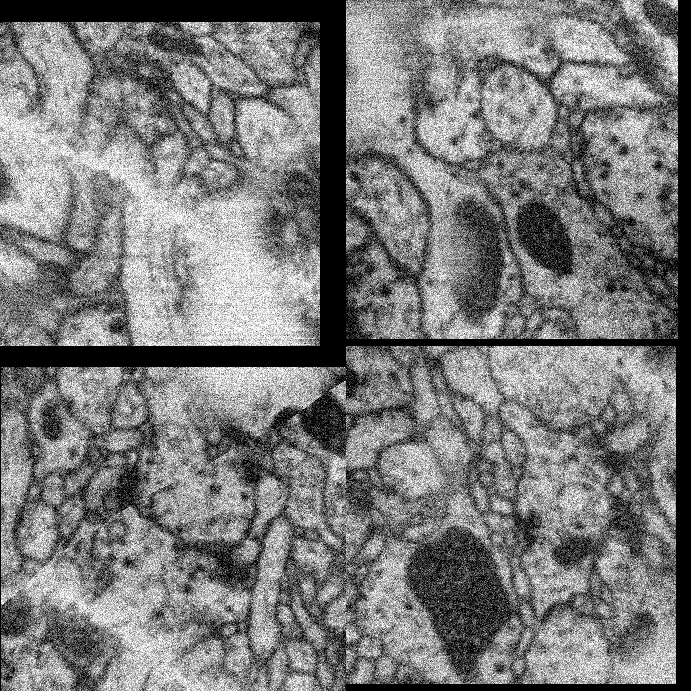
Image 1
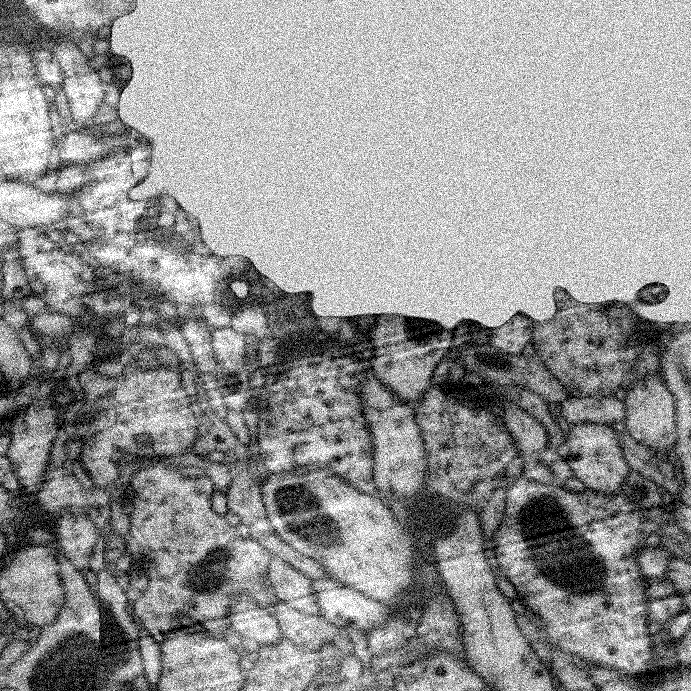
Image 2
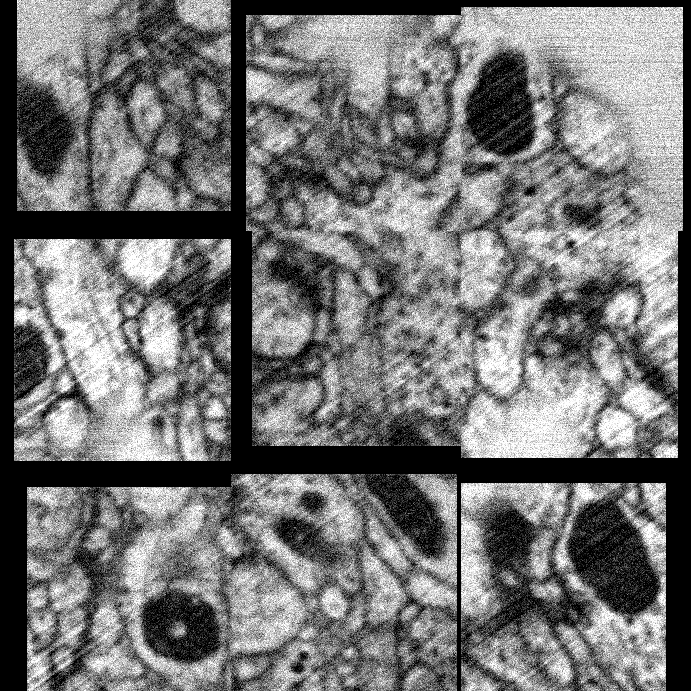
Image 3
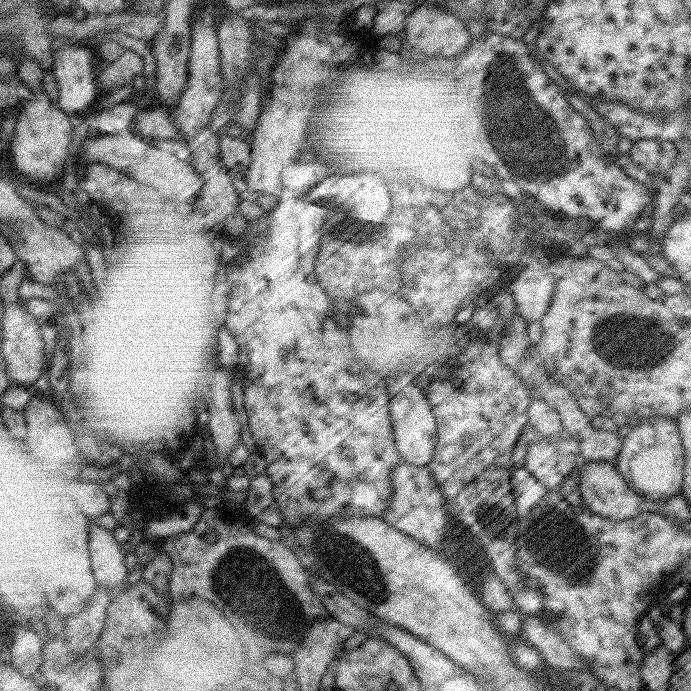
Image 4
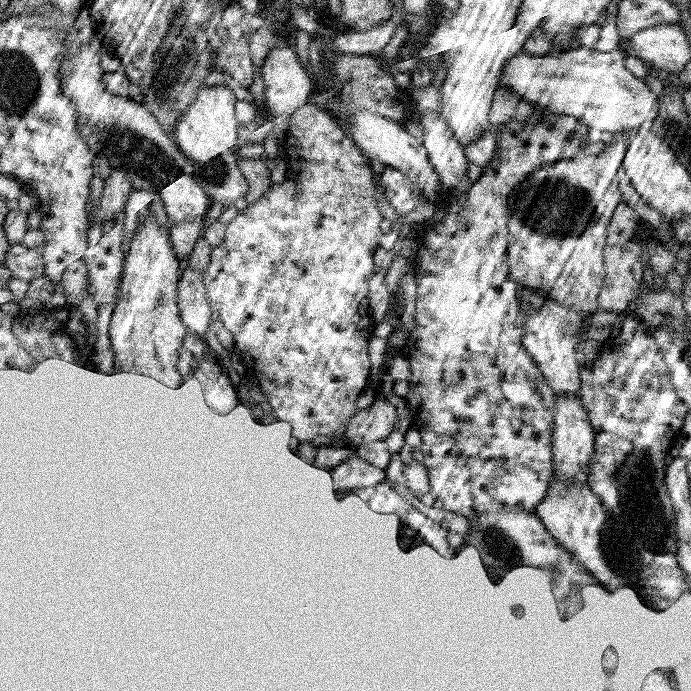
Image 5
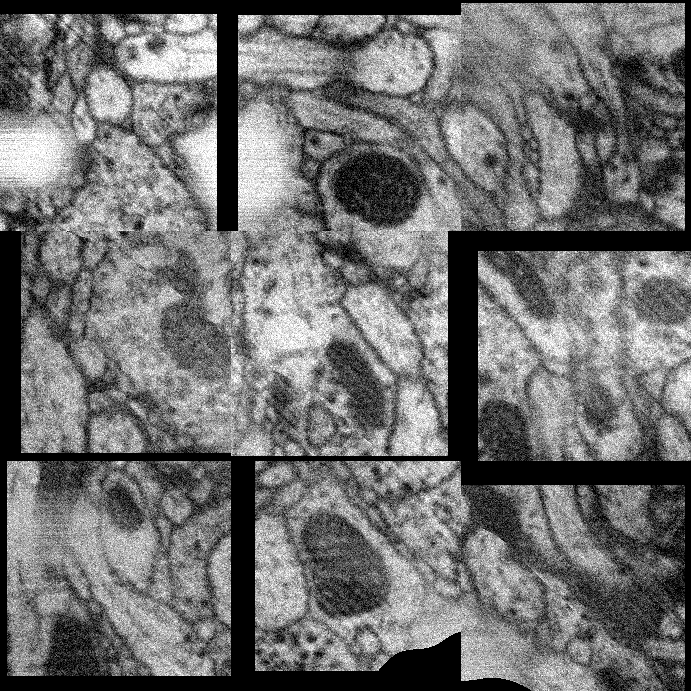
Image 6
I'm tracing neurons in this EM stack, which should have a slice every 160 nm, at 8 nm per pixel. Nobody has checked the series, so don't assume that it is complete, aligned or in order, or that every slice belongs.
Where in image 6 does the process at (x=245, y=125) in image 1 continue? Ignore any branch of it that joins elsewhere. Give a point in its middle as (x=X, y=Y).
(x=624, y=492)

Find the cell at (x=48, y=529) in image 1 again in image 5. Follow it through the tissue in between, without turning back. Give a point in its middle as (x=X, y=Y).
(x=185, y=200)

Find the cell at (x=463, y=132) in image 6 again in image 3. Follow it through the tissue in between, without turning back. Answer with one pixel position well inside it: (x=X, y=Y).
(x=590, y=129)

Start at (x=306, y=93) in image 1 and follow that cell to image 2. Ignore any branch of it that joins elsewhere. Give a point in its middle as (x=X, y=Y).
(x=601, y=410)

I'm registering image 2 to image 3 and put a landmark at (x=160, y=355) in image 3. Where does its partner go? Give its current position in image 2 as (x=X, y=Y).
(x=41, y=493)

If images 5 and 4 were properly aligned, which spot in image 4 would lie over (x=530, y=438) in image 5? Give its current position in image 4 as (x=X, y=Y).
(x=374, y=458)

